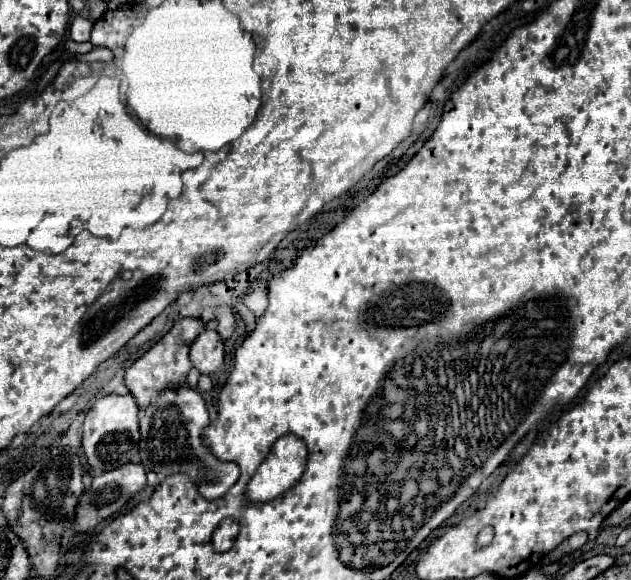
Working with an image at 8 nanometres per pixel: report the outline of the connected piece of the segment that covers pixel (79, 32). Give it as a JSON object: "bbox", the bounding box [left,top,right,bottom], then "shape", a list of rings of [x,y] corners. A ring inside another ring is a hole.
{"bbox":[69,16,94,43],"shape":[[[81,16],[74,17],[69,27],[71,39],[78,43],[89,41],[93,25],[94,23],[89,19]]]}

